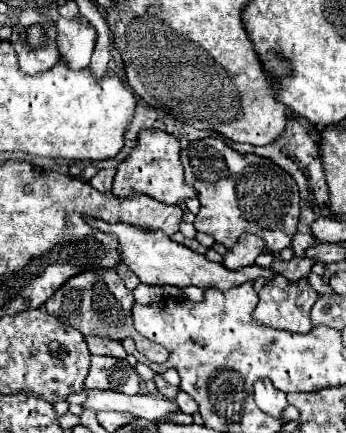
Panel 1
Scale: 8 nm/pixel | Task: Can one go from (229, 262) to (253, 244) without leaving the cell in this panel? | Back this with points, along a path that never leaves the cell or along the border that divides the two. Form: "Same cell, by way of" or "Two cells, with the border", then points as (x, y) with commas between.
Same cell, by way of (242, 253)

